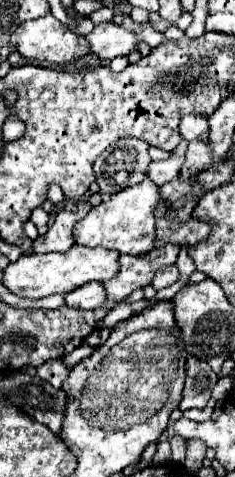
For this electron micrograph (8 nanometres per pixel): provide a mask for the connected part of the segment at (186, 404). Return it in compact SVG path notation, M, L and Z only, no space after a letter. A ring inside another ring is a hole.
M188 356L186 362L186 382L184 382L184 398L180 402L180 410L190 408L204 408L210 400L210 392L218 382L216 374L208 366L208 362L198 360L196 356Z

